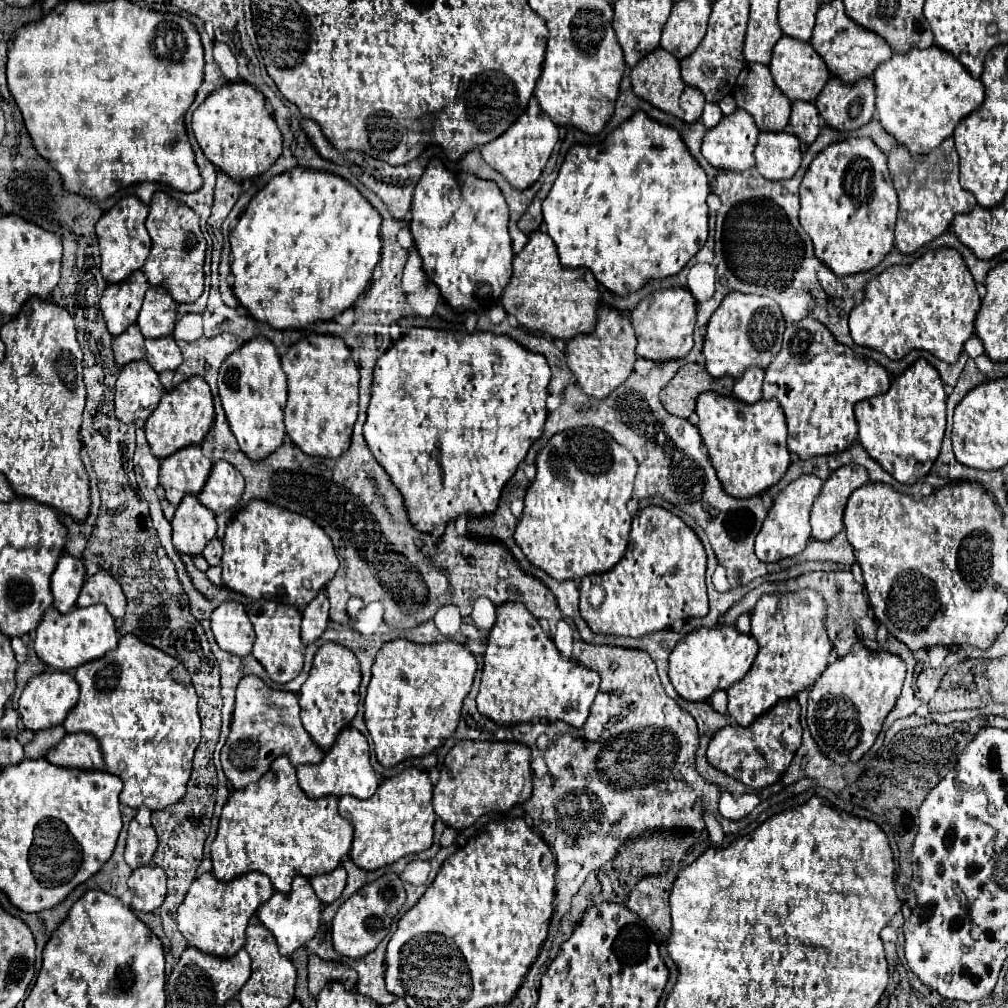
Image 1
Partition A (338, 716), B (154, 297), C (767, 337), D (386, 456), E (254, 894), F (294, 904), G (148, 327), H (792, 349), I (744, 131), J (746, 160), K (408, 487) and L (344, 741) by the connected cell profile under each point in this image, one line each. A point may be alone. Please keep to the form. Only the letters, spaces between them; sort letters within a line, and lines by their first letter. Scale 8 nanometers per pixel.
A
B G
C
D K
E
F
H
I J
L

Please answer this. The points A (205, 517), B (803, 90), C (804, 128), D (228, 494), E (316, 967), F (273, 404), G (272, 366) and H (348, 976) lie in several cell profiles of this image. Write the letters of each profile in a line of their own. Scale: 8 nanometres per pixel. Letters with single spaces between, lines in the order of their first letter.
A
B
C
D
E H
F G

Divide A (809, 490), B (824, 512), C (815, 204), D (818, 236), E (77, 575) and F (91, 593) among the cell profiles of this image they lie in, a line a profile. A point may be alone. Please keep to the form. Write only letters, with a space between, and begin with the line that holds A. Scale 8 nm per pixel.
A
B
C D
E
F

